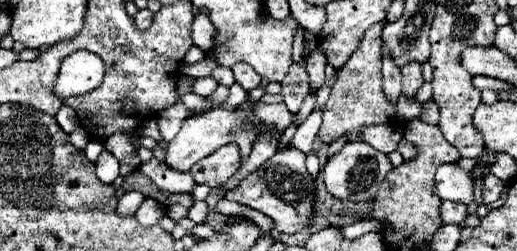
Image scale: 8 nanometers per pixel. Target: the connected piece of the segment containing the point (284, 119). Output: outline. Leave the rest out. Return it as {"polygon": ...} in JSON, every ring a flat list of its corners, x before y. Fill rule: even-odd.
{"polygon":[[255,102,255,106,251,106,251,108,253,108,255,116,259,116,259,120,263,120,269,128,285,130,293,120,293,114,287,110,285,102,279,102,279,104]]}

